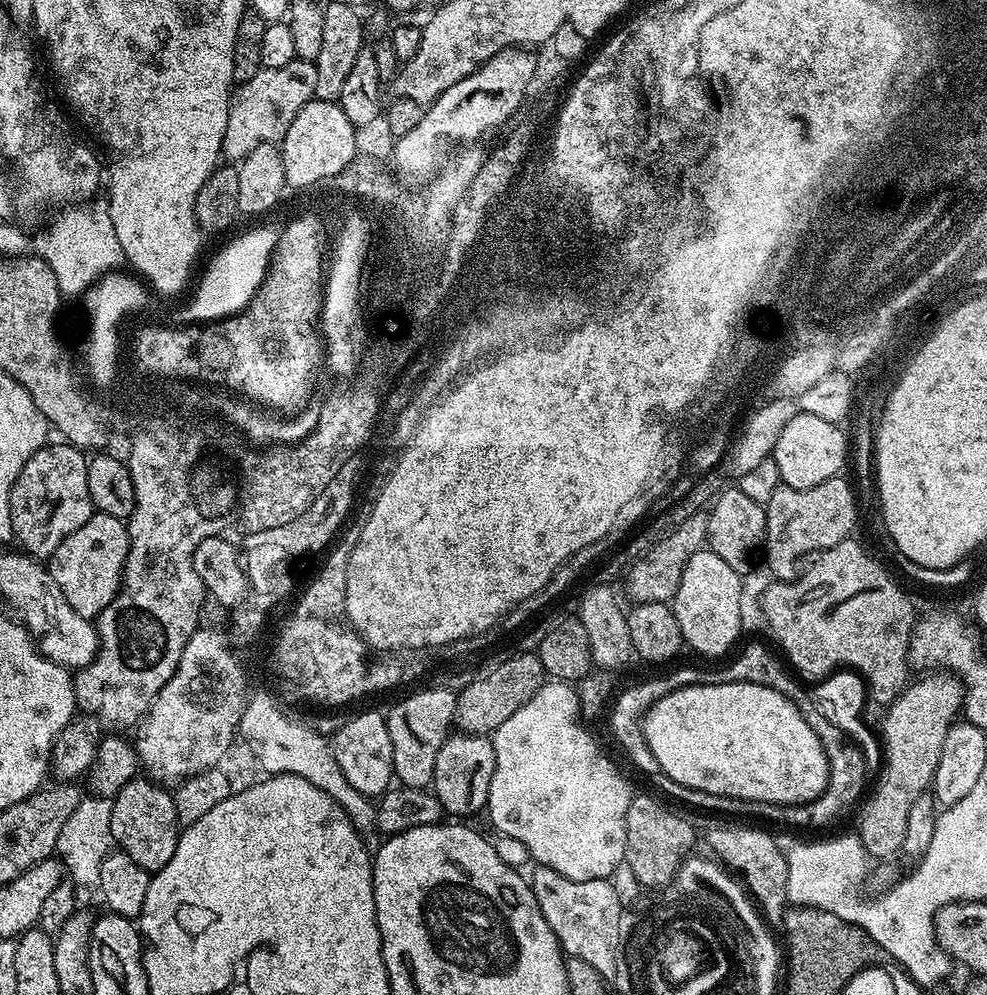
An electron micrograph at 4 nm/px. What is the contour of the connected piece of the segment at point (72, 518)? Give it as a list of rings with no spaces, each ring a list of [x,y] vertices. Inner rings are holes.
[[[67,442],[49,443],[40,448],[22,466],[22,474],[14,482],[10,510],[12,534],[17,544],[33,558],[47,558],[58,550],[66,534],[74,534],[94,511],[88,481],[88,460],[85,453]]]

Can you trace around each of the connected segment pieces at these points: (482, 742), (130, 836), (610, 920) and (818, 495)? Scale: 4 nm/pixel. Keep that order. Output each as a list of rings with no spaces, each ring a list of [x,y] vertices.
[[[463,730],[457,733],[457,736],[456,733],[449,735],[442,750],[438,750],[438,762],[434,762],[434,778],[430,788],[449,817],[468,818],[464,816],[483,813],[487,809],[490,778],[494,778],[496,759],[494,746],[487,735]]]
[[[133,778],[126,782],[126,786],[122,786],[122,790],[111,797],[110,830],[113,831],[119,851],[130,854],[130,858],[134,858],[138,866],[151,874],[162,870],[162,866],[166,866],[166,862],[174,858],[182,825],[174,806],[173,793],[163,783],[151,778],[140,779]]]
[[[543,866],[535,870],[530,876],[534,898],[538,898],[538,906],[546,922],[550,922],[550,930],[554,930],[561,949],[569,957],[574,952],[584,952],[588,961],[592,960],[590,966],[600,964],[600,944],[612,944],[617,939],[619,907],[612,880],[571,880]]]
[[[843,475],[826,478],[826,482],[818,482],[818,486],[809,488],[785,488],[781,486],[774,490],[770,502],[765,507],[766,530],[762,545],[762,556],[768,559],[766,568],[777,581],[787,582],[795,580],[798,568],[795,564],[800,559],[811,557],[818,552],[825,552],[830,546],[838,546],[838,542],[849,539],[856,528],[856,512],[858,513],[857,490],[851,479],[844,480]]]

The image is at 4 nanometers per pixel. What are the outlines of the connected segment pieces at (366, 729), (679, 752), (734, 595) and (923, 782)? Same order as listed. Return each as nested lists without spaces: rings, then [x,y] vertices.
[[[383,711],[360,712],[350,717],[337,730],[336,737],[331,737],[330,743],[346,780],[363,796],[379,798],[393,787],[394,746],[390,746],[390,730]]]
[[[746,682],[691,684],[685,688],[674,690],[662,698],[658,698],[658,702],[651,704],[642,717],[642,731],[650,746],[650,754],[654,754],[661,773],[667,779],[678,782],[687,788],[702,790],[706,794],[718,794],[719,796],[729,796],[735,800],[753,800],[767,804],[809,804],[810,801],[818,799],[828,785],[828,759],[818,734],[810,726],[810,722],[806,722],[806,718],[802,718],[802,714],[794,706],[794,702],[787,700],[776,688],[767,688],[761,684],[747,684]]]
[[[710,550],[695,552],[690,559],[684,563],[682,570],[682,582],[678,582],[676,596],[670,602],[674,615],[678,618],[678,626],[684,635],[684,643],[690,649],[701,652],[704,656],[720,656],[732,648],[732,643],[742,635],[741,611],[742,601],[740,598],[741,573],[735,572],[718,554]]]
[[[932,670],[921,676],[924,677],[921,680],[913,679],[904,691],[887,705],[884,736],[882,732],[882,767],[878,772],[880,777],[877,778],[873,788],[871,785],[863,801],[864,809],[862,809],[863,804],[859,809],[861,812],[858,835],[869,857],[875,859],[877,856],[878,859],[884,860],[887,856],[897,855],[901,851],[903,838],[906,836],[906,820],[910,815],[910,806],[914,806],[914,802],[918,802],[918,798],[931,789],[932,776],[939,766],[943,739],[948,728],[957,722],[964,706],[965,690],[959,676],[947,670]]]

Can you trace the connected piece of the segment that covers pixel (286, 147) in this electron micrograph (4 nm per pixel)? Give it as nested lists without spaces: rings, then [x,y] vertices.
[[[313,98],[306,106],[302,106],[302,110],[298,110],[298,118],[290,122],[290,130],[286,130],[282,141],[287,187],[308,190],[324,179],[340,174],[358,156],[356,136],[357,128],[339,103]]]

